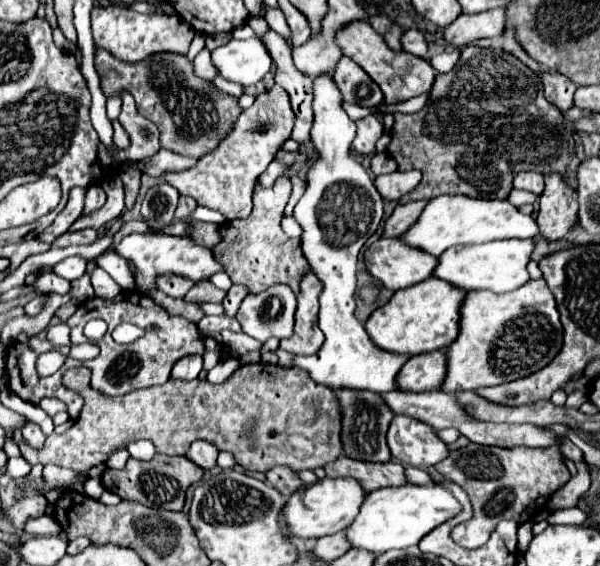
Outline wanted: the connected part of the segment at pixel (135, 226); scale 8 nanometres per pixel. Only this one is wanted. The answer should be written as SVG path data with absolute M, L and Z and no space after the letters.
M127 221L117 233L115 233L115 243L119 243L125 235L129 235L129 233L141 233L141 231L147 231L149 227L145 225L145 221Z

